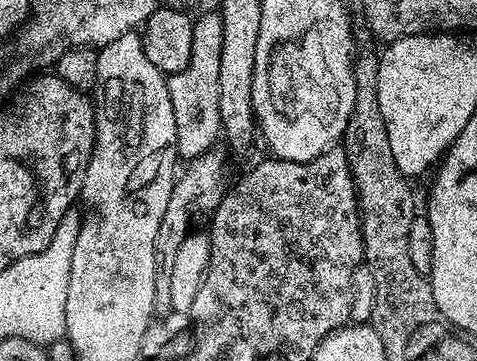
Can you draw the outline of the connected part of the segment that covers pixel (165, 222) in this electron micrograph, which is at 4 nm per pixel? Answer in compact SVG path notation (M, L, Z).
M212 143L211 147L206 148L201 155L195 157L186 165L187 169L182 169L181 175L176 179L173 186L173 194L169 194L169 206L165 206L165 214L161 217L161 226L157 229L157 239L153 246L153 258L157 258L157 270L155 271L155 281L153 282L153 306L155 307L155 316L166 316L172 311L171 303L173 297L169 291L169 278L173 274L173 261L177 259L177 254L181 251L181 242L190 236L196 227L195 219L204 212L210 214L215 211L216 206L223 201L225 183L223 184L223 175L227 172L227 156L229 152L222 143Z

